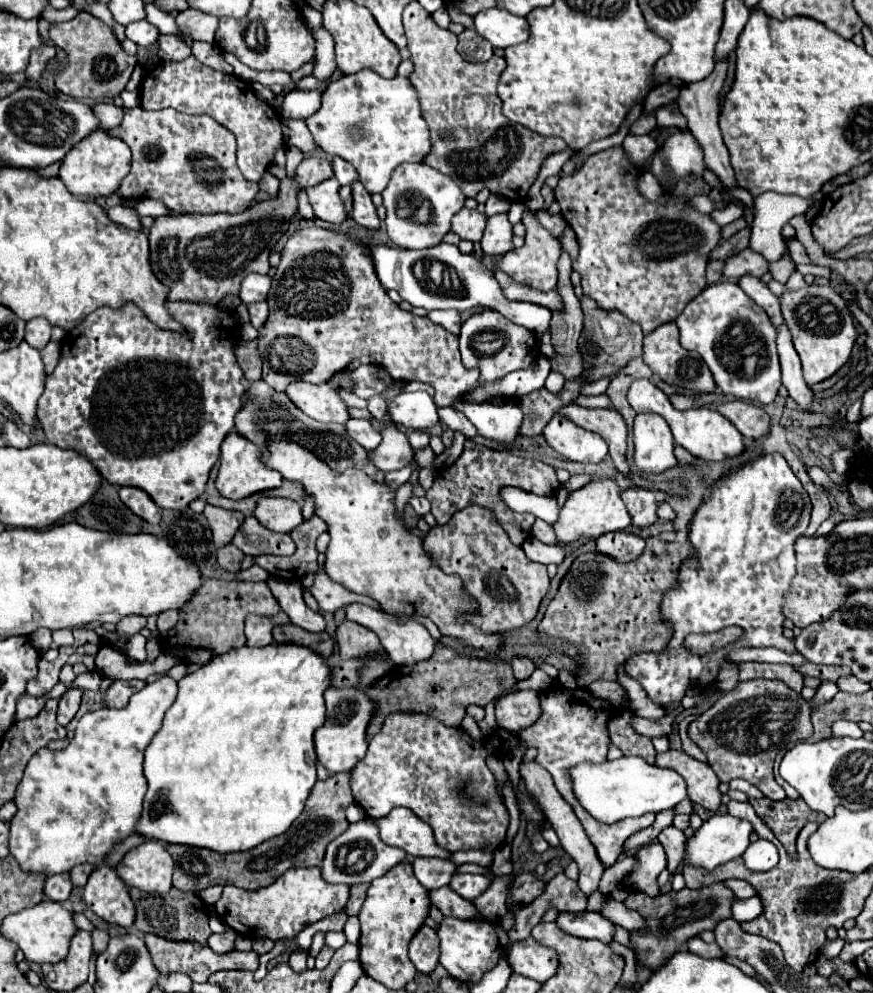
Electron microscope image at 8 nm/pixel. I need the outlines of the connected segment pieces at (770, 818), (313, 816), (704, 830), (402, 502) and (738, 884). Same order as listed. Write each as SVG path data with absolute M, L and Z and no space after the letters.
M750 798L750 804L754 806L762 822L776 834L790 856L796 854L796 836L804 828L804 824L808 824L810 820L818 824L826 820L824 814L810 810L806 802L802 802L802 798L784 798L778 802L770 798Z
M344 772L344 774L332 774L324 782L318 780L310 792L310 798L306 802L302 816L298 816L298 820L290 826L290 832L270 838L252 850L218 854L208 848L164 844L164 848L174 858L174 876L172 876L174 886L182 892L198 892L202 888L208 888L210 884L220 884L220 886L234 884L238 888L258 890L258 888L270 886L288 868L320 866L326 846L348 828L348 820L342 812L354 802L352 790L350 790L350 776L352 776L350 772Z
M714 814L710 820L706 820L698 832L694 832L692 838L686 840L686 852L684 852L684 860L682 866L694 866L694 868L704 868L704 870L714 870L734 858L740 858L744 854L744 850L748 848L752 826L748 822L744 822L742 818L734 818L730 814L722 816L722 814Z
M405 483L396 491L395 505L397 516L403 517L407 501L409 497L412 496L412 490L413 486L411 484Z
M726 880L724 884L734 892L736 898L750 898L750 896L754 896L754 888L748 882L744 882L744 880Z

